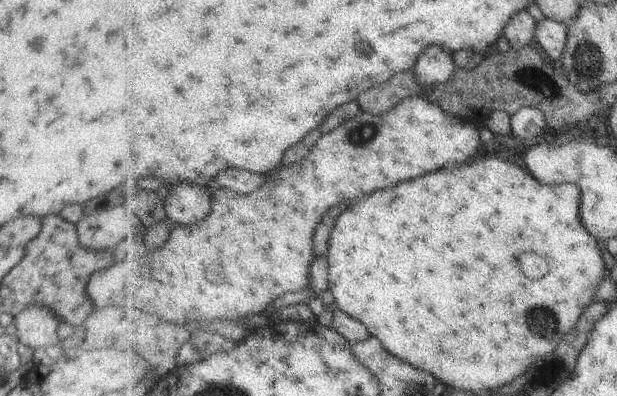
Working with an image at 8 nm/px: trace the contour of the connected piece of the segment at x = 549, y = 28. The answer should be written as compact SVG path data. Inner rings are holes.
M552 18L539 23L537 41L551 58L556 61L564 59L568 47L568 24Z

